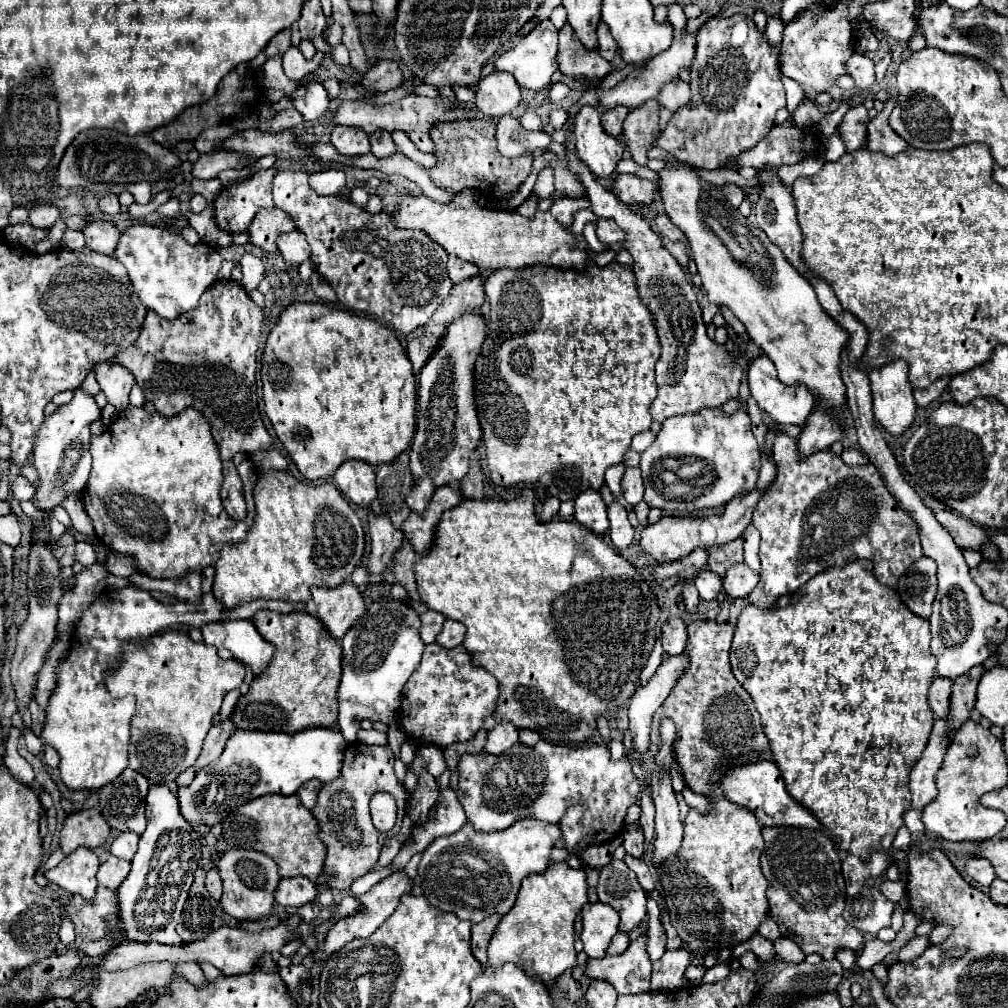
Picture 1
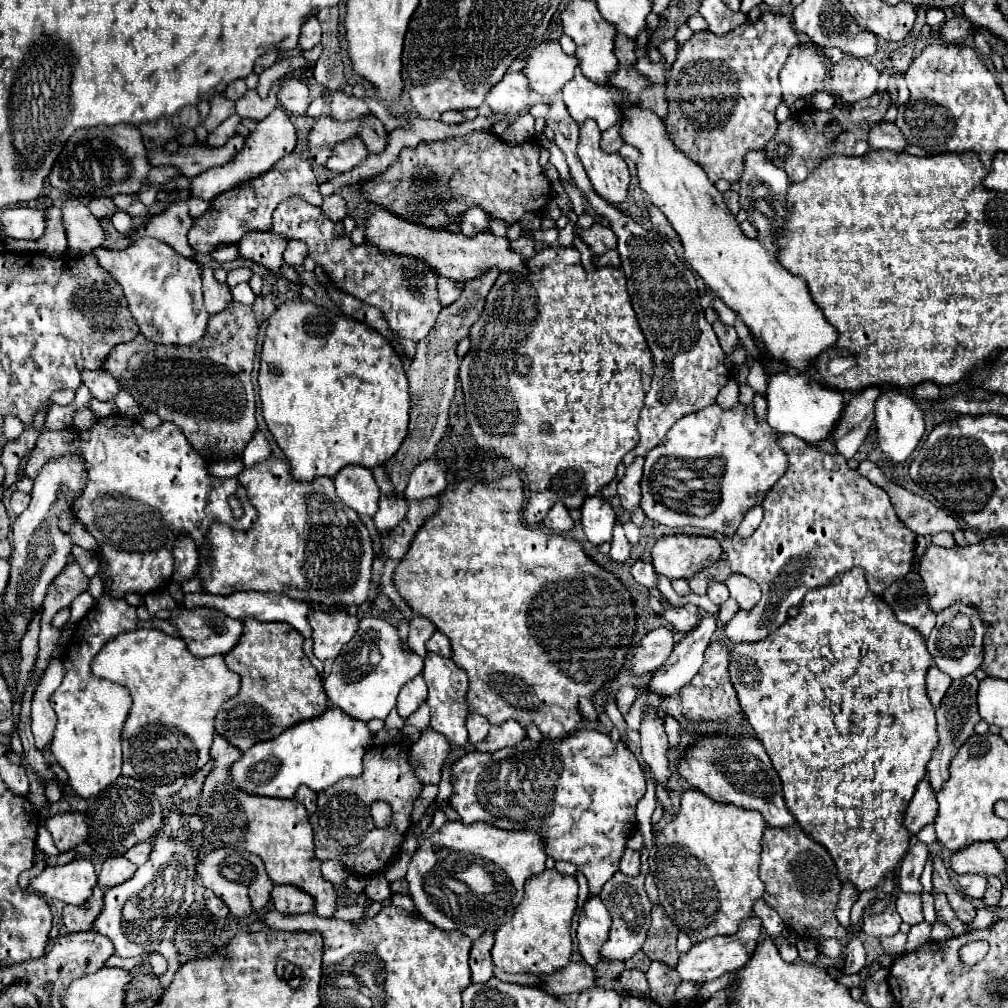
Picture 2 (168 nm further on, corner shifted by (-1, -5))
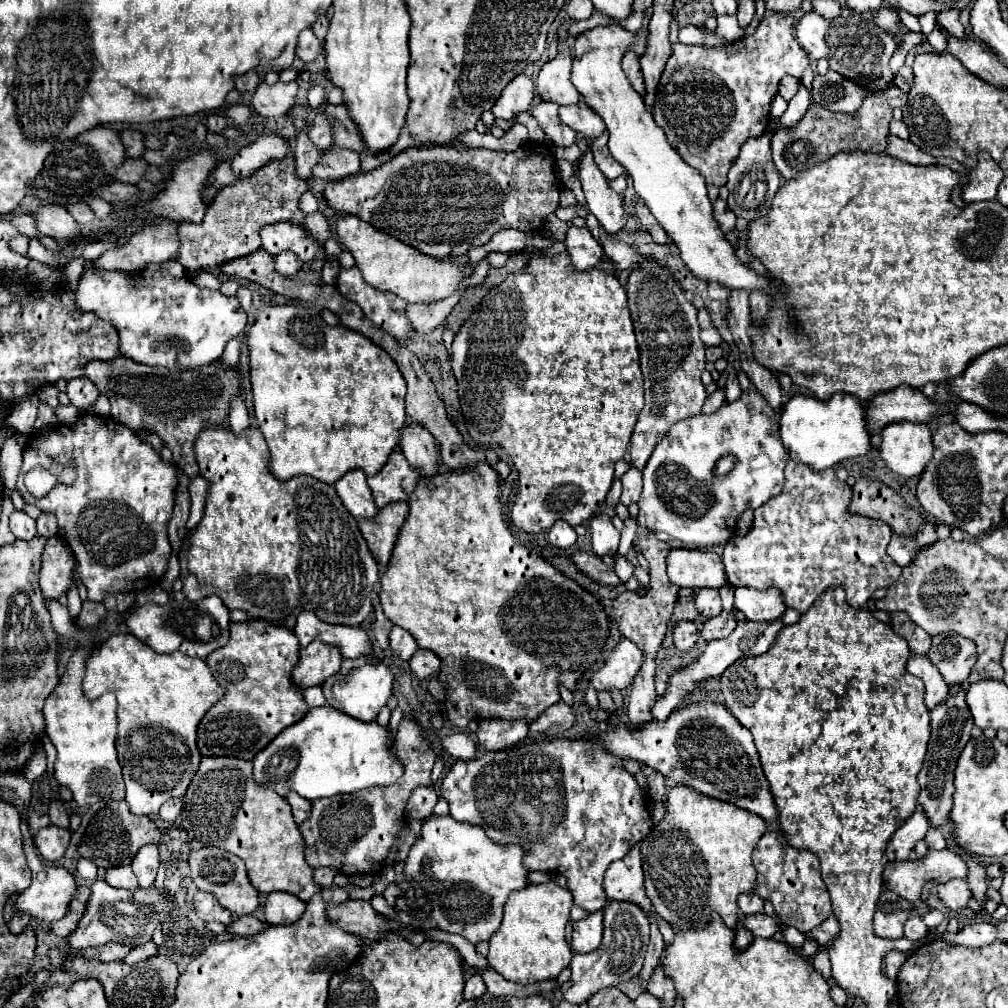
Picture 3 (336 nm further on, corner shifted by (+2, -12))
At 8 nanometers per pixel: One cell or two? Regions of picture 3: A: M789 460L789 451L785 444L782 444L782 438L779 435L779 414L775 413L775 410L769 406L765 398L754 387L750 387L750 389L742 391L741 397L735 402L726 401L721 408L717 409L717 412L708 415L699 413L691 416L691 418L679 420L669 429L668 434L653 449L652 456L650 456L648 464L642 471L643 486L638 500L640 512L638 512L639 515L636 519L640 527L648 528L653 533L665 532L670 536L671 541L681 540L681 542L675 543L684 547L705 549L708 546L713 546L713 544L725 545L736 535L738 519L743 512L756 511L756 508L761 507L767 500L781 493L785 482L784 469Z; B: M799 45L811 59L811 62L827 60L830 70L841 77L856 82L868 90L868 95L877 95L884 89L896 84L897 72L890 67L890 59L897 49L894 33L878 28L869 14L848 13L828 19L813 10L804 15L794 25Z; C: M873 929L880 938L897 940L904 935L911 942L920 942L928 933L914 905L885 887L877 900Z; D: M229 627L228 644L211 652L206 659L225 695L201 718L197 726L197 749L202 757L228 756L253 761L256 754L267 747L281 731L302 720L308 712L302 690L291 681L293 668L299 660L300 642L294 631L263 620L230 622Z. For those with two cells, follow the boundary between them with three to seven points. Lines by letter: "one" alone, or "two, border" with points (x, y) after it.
A: one
B: one
C: two, border (914, 908), (903, 924), (904, 934)
D: one

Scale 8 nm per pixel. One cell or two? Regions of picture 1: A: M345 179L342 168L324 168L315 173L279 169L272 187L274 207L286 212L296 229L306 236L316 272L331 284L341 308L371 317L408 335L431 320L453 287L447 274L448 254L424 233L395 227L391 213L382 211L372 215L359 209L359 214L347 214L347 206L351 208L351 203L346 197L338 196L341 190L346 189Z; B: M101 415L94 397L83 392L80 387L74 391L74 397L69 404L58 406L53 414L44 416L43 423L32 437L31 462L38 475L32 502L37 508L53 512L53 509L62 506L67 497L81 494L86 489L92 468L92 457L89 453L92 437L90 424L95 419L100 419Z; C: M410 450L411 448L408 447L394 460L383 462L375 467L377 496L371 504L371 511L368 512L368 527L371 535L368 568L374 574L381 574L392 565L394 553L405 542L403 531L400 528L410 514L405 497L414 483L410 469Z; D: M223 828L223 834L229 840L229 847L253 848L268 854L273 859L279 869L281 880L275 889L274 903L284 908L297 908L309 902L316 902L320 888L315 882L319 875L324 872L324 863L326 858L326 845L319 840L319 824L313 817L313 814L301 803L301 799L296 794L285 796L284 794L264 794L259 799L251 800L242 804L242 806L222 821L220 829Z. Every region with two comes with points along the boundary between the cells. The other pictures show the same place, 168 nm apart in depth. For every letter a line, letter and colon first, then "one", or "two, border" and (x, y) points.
A: two, border (308, 173), (307, 183), (317, 194), (337, 195)
B: one
C: two, border (371, 510), (383, 512), (399, 528)
D: two, border (281, 879), (294, 875), (304, 875), (314, 883)

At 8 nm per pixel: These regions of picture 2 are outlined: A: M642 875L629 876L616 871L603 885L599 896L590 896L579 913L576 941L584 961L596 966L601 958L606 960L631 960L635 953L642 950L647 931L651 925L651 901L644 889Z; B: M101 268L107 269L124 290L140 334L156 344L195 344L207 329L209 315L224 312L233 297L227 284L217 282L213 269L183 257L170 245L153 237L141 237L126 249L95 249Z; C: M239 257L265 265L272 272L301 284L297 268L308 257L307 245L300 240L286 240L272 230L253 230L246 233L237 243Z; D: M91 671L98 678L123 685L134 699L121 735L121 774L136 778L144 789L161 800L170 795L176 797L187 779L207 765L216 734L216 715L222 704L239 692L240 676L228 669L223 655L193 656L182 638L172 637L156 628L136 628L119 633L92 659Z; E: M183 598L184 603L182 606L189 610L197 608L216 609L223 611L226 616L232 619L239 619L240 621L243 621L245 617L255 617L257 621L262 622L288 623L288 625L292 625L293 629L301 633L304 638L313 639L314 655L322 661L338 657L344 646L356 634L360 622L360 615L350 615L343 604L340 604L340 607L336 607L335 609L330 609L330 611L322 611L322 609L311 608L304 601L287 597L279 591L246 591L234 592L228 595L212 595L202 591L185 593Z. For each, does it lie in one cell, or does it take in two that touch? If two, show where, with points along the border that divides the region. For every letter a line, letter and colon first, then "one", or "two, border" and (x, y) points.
A: two, border (599, 895), (612, 921), (608, 937), (599, 950), (601, 957)
B: two, border (203, 267), (200, 277), (201, 291), (203, 293), (202, 302), (209, 314)
C: two, border (288, 240), (282, 256), (296, 268)
D: one
E: two, border (311, 608), (306, 615), (311, 637)

